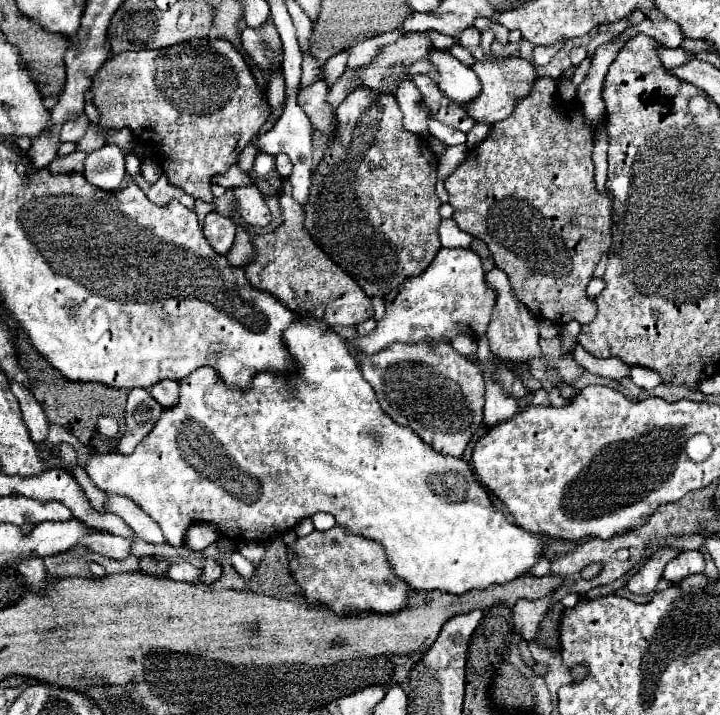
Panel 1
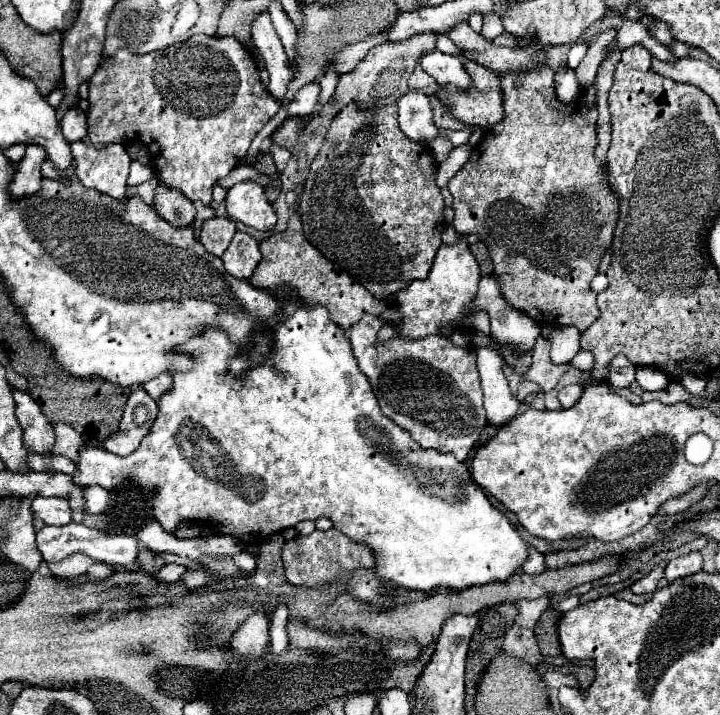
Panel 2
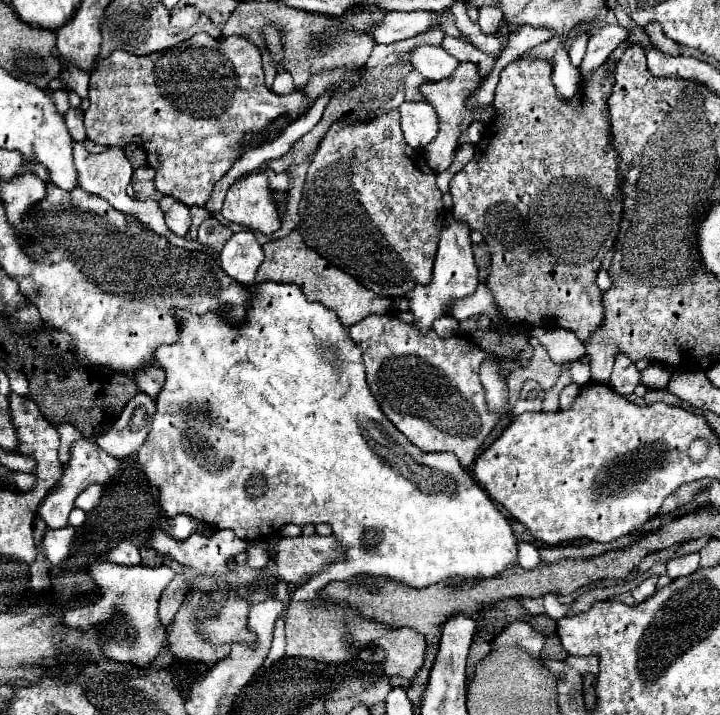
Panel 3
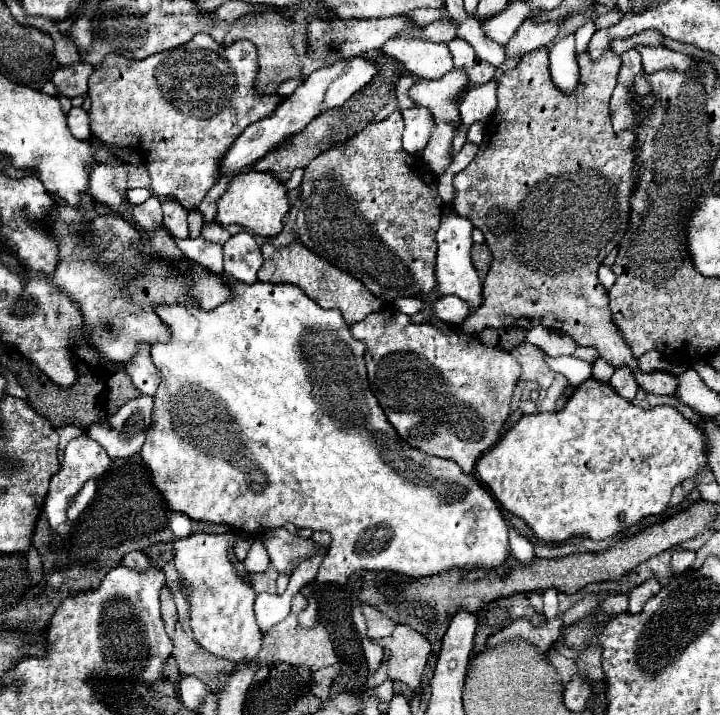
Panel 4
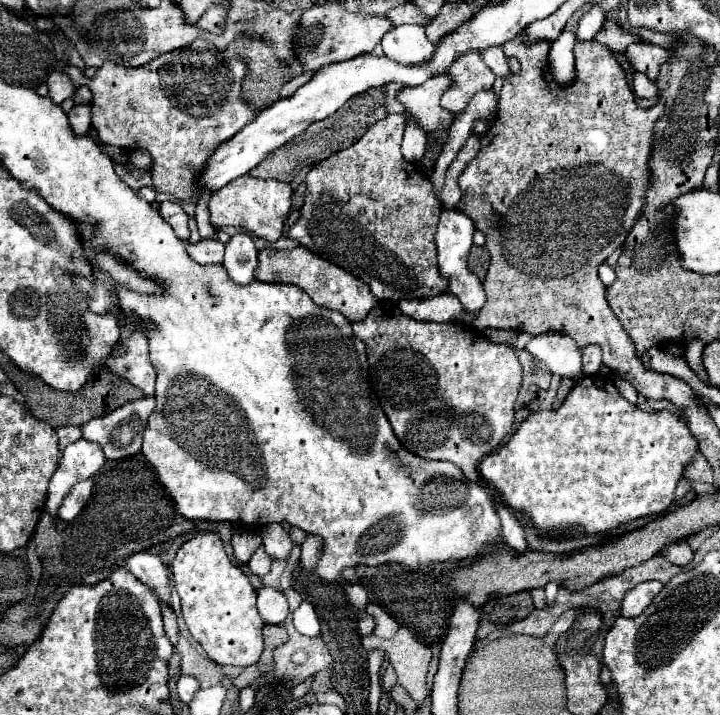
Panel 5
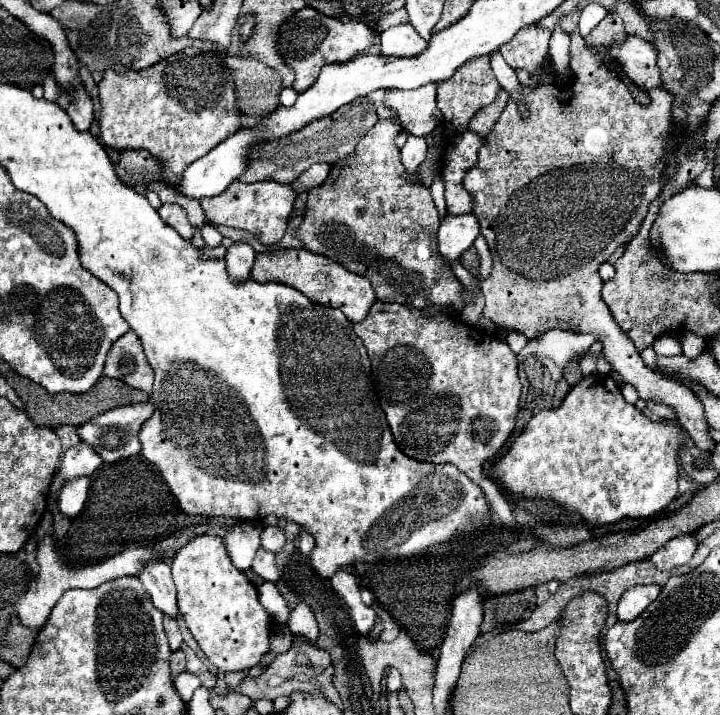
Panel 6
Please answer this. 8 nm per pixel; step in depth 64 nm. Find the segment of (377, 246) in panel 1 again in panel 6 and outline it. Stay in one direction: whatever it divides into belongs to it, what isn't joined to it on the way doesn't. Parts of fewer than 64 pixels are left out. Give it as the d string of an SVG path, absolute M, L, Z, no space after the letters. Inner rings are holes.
M398 118L378 120L372 130L358 142L350 158L342 158L332 164L328 178L308 190L306 212L302 224L294 236L306 246L306 250L332 258L346 270L362 274L370 280L378 300L398 302L412 308L424 308L428 304L452 306L456 312L462 308L460 282L452 270L444 264L436 246L436 230L440 226L438 210L430 196L430 190L418 180L410 182L406 178L406 168L400 160L400 150L396 146L396 136L400 134L402 124Z

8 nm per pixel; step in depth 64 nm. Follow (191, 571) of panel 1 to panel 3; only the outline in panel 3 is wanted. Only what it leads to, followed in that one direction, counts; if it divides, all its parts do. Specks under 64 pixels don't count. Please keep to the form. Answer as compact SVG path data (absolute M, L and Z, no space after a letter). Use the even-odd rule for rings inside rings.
M99 561L89 567L88 573L98 584L98 602L68 610L64 616L64 624L88 628L102 622L108 632L104 644L104 652L108 658L118 662L132 662L136 666L150 664L166 644L166 632L158 620L158 598L174 578L174 568L166 564L158 568L146 568Z

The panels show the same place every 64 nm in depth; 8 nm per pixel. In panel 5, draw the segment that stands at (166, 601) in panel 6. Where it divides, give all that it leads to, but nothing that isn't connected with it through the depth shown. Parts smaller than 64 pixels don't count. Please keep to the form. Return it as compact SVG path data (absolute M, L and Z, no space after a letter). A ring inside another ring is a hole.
M136 552L132 556L128 556L126 560L126 568L140 578L144 584L148 584L156 596L164 602L170 602L170 580L168 580L168 572L166 566L160 562L158 556L148 554L148 552Z

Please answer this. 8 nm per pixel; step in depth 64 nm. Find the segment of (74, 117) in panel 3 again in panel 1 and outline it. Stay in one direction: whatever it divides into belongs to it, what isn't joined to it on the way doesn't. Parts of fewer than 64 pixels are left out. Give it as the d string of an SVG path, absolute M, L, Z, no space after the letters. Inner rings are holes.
M80 116L78 120L76 120L76 118L70 118L70 120L66 122L66 126L62 126L60 142L78 142L78 140L84 136L88 124L90 124L88 116Z

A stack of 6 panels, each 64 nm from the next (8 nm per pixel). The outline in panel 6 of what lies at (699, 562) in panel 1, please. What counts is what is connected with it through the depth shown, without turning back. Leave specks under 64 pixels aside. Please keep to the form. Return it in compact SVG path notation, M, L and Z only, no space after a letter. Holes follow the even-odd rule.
M684 534L684 536L676 536L674 540L670 540L666 546L662 546L660 550L656 550L652 554L652 562L660 568L660 570L672 570L674 566L682 566L688 564L692 560L692 554L696 550L696 536L694 534Z

